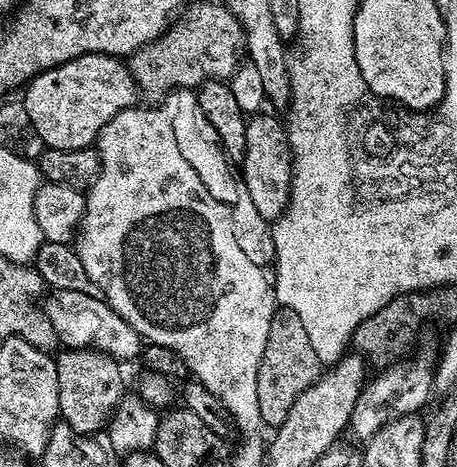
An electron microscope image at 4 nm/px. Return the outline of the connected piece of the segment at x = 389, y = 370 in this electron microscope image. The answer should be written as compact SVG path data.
M417 353L411 360L401 360L392 363L379 371L374 380L369 379L354 406L349 422L349 431L360 438L362 442L368 441L376 435L382 427L387 426L402 416L416 414L424 407L434 394L434 358L428 354Z

